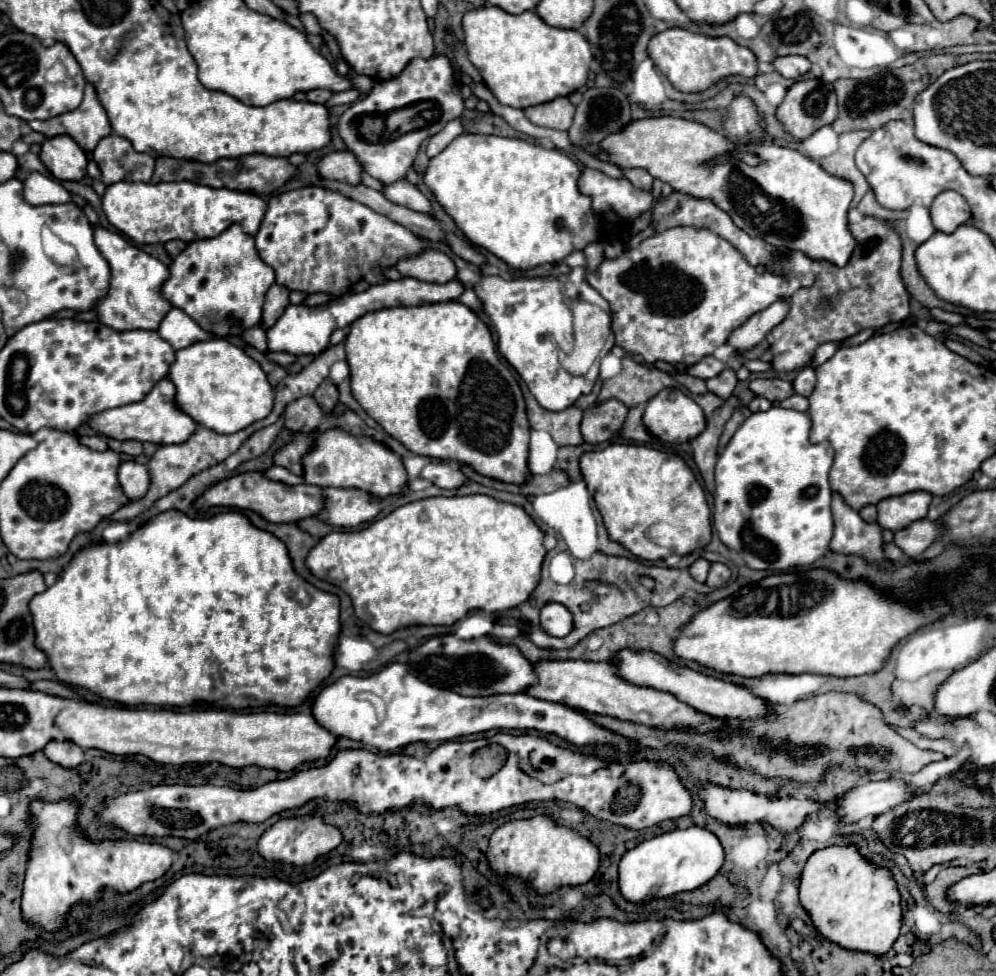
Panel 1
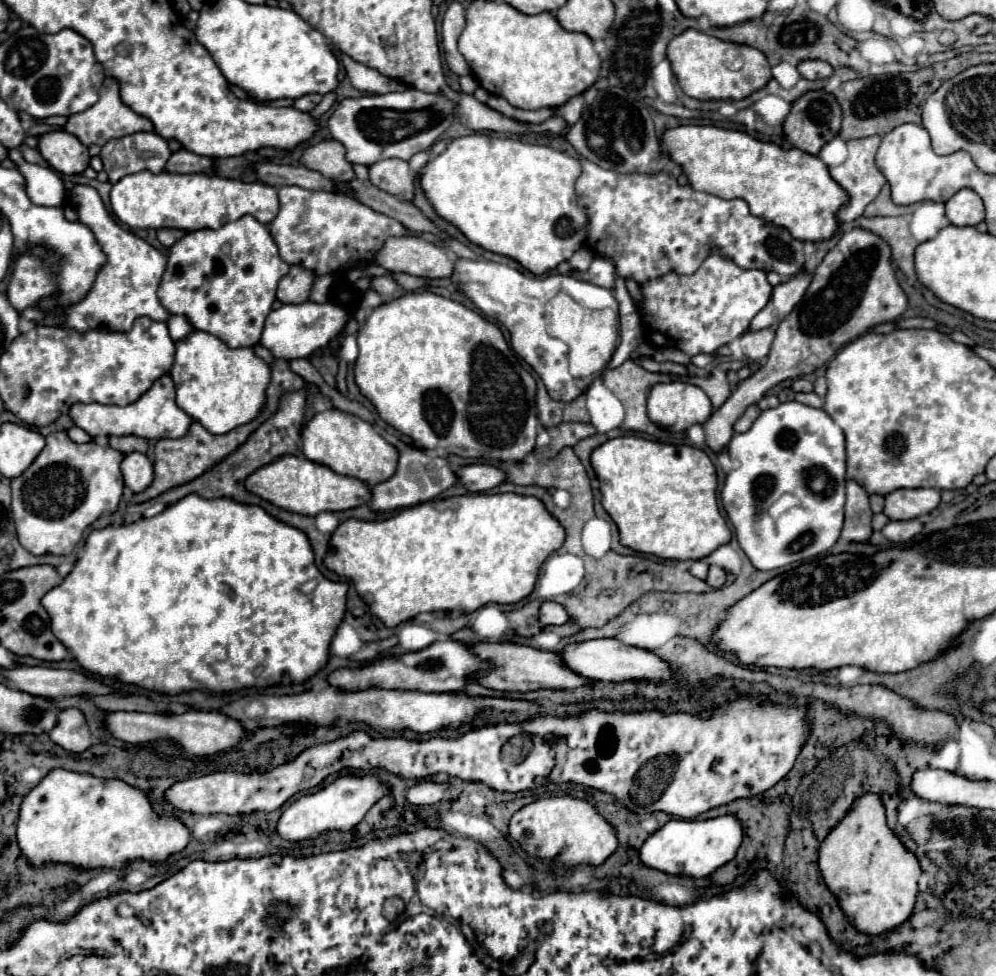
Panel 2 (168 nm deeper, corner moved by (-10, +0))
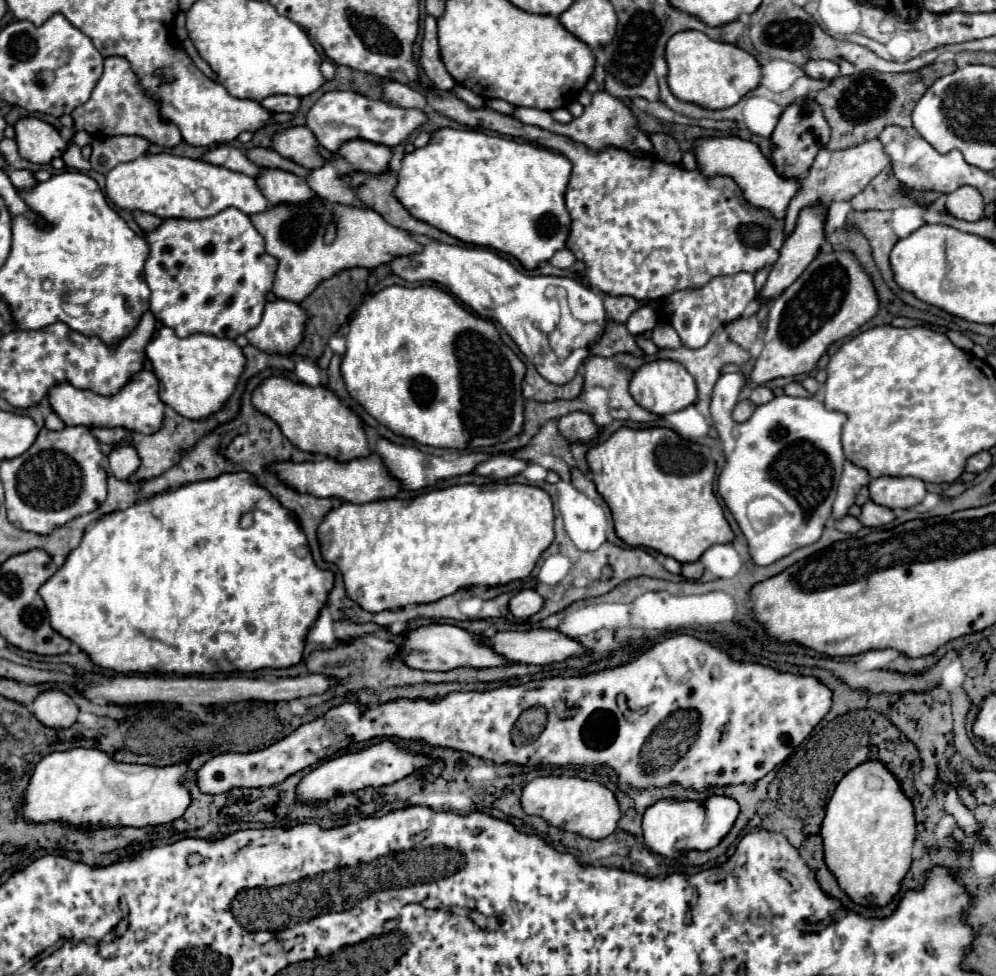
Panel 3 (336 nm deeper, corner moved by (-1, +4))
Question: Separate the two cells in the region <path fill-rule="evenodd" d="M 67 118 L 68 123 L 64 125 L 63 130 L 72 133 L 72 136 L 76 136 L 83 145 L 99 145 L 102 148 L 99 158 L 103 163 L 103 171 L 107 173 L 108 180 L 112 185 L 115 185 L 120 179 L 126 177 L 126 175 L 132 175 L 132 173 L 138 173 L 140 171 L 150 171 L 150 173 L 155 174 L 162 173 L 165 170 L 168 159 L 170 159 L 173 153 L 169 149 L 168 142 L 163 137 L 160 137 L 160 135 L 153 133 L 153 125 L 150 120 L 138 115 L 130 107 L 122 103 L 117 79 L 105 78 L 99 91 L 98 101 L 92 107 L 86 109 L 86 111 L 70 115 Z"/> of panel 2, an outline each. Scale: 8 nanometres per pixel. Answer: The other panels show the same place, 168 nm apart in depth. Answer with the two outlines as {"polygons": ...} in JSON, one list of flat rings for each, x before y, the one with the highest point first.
{"polygons":[[[113,78,104,79,99,91,98,101,92,107,81,113,70,115,67,118,68,123,62,129,68,133,72,133,72,136,76,136,83,145,87,146,99,145,102,148,111,139,120,139,120,137,139,133,139,131,153,131,153,125,150,120,138,115,130,107,122,103,119,95,119,83,117,79]],[[139,131,107,141,102,146,99,158,109,182,115,185,120,179,132,173,162,173,172,153,163,137,153,131]]]}

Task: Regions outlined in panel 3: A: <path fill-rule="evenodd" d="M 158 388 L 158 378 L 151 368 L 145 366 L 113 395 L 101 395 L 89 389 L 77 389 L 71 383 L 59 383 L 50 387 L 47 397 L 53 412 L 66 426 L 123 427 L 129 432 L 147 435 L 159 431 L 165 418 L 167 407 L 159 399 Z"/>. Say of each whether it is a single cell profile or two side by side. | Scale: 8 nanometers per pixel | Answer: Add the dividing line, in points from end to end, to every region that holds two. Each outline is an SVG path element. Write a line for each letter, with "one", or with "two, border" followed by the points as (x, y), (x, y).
A: one

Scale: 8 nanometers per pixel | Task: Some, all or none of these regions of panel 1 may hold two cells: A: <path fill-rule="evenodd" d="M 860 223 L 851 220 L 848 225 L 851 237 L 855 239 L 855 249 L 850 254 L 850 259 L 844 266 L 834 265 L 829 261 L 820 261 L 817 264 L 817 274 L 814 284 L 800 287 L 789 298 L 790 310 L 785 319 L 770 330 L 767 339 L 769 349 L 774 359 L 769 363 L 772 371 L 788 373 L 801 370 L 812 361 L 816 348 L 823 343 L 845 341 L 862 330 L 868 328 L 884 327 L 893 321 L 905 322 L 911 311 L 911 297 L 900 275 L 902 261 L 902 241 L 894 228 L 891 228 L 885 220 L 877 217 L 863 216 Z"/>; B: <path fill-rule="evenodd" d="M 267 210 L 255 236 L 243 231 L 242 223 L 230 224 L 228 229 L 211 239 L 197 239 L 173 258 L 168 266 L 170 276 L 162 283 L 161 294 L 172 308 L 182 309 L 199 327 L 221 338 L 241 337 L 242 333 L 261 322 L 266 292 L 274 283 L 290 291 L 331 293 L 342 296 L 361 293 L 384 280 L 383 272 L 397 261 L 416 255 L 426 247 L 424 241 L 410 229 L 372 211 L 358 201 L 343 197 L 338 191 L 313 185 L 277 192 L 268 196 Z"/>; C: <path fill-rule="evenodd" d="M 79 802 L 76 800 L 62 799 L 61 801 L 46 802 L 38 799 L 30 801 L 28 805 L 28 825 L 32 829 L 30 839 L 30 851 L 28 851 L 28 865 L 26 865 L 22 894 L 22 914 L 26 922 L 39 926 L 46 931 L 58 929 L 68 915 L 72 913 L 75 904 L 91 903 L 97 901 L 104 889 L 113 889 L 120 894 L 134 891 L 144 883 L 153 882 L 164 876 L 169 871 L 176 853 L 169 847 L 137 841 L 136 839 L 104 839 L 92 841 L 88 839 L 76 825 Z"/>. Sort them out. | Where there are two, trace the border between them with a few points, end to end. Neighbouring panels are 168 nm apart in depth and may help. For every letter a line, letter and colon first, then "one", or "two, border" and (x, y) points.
A: one
B: two, border (255, 236), (254, 243), (257, 253), (273, 270), (275, 282)
C: one

